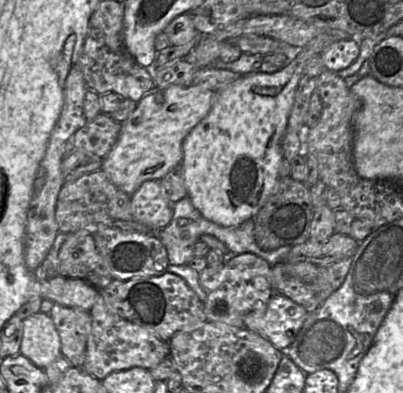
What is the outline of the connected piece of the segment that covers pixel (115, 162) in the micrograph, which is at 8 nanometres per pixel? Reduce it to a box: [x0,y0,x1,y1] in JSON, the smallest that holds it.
[101,84,213,195]

